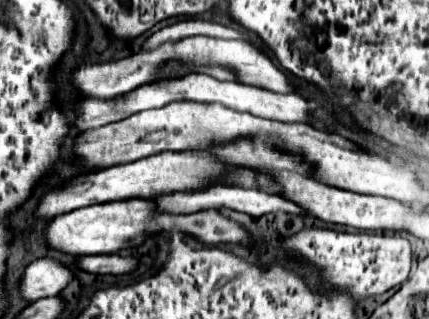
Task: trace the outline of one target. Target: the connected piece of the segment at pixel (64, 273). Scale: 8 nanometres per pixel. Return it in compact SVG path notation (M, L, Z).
M54 258L34 260L22 276L22 296L28 302L56 296L72 282L72 268Z

